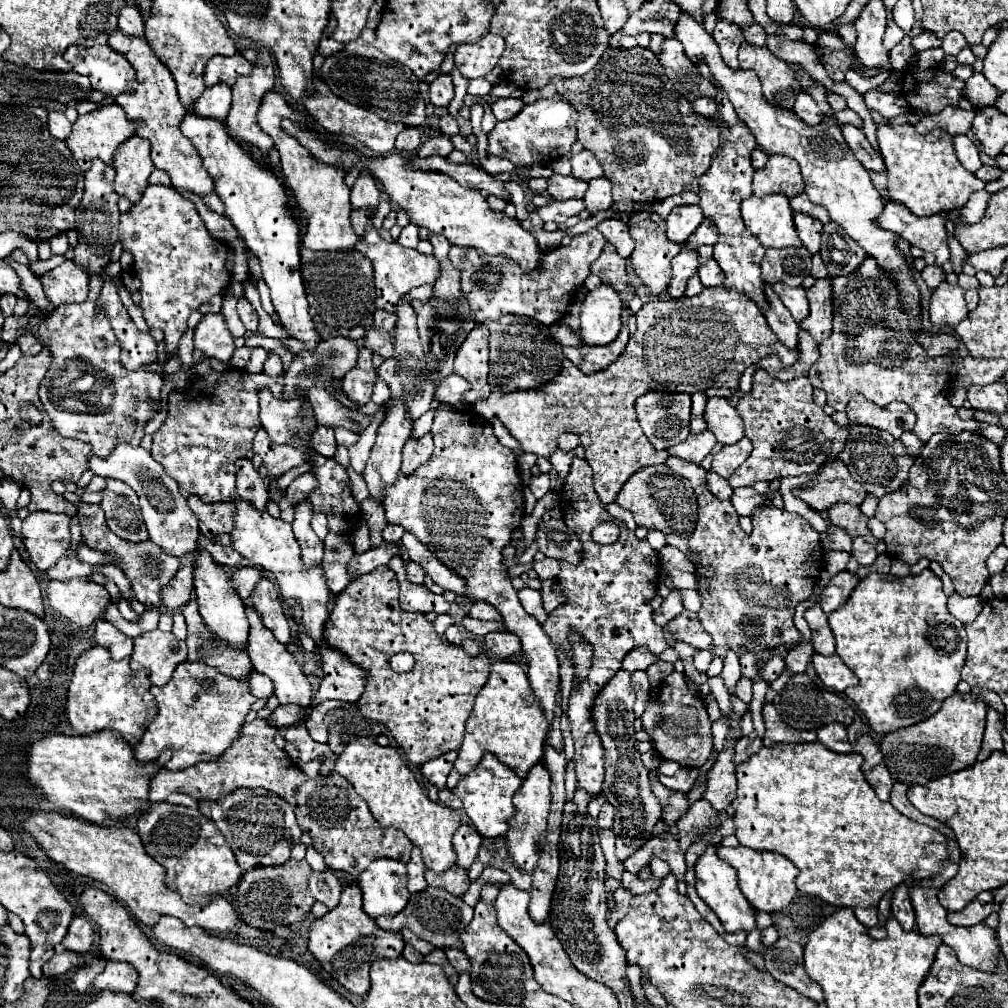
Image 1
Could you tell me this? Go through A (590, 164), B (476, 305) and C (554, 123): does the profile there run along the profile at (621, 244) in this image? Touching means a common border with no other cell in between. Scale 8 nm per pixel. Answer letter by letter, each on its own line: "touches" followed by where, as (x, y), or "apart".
A: apart
B: touches (602, 234)
C: apart

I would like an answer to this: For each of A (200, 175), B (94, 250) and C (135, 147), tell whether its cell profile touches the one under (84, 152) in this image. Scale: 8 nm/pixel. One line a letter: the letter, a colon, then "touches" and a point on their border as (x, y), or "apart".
A: touches (130, 118)
B: touches (100, 160)
C: touches (119, 147)

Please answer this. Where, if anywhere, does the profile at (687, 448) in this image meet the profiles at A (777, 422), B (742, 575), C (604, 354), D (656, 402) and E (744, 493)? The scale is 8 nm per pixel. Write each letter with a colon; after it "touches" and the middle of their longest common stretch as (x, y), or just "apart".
A: apart
B: touches (685, 459)
C: apart
D: touches (680, 442)
E: apart

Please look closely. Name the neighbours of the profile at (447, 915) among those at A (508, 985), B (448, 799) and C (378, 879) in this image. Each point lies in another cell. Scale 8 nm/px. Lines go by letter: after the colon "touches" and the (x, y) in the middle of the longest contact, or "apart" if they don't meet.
A: touches (465, 928)
B: apart
C: touches (397, 912)

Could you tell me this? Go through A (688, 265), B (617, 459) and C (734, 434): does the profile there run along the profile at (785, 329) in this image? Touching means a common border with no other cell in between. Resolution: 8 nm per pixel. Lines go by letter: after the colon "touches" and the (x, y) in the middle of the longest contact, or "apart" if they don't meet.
A: apart
B: touches (776, 335)
C: apart

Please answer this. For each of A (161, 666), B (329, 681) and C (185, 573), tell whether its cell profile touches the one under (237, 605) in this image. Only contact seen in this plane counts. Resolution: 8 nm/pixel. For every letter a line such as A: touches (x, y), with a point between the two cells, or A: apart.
A: apart
B: apart
C: touches (194, 581)

